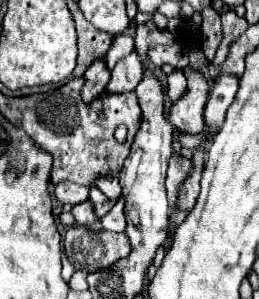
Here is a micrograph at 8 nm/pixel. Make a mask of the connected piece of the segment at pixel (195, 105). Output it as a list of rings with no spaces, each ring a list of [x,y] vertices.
[[[185,68],[185,76],[189,90],[179,102],[171,106],[169,122],[181,134],[199,134],[205,130],[203,104],[207,104],[207,80],[191,68]]]

